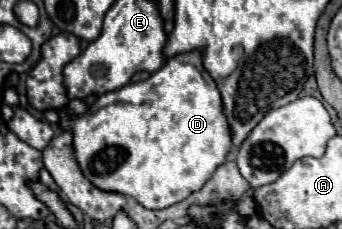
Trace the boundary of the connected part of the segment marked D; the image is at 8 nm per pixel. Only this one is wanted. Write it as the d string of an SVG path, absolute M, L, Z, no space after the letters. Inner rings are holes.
M196 49L166 59L160 71L152 73L146 81L130 83L118 91L100 95L80 117L68 115L66 109L60 111L60 127L72 131L76 159L82 173L96 187L130 195L146 209L166 209L198 191L202 183L206 183L206 179L210 179L210 175L214 175L214 171L226 161L232 149L232 131L218 85L204 69L202 55L204 53Z

